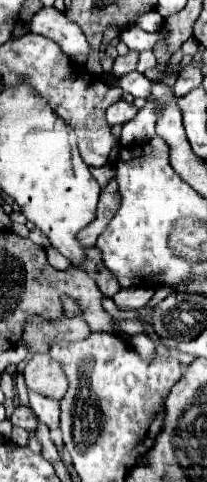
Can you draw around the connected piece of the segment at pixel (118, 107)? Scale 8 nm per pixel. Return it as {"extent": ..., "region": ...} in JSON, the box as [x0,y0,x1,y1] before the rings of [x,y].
{"extent":[106,99,138,125],"region":[[[120,99],[120,103],[114,103],[114,105],[106,111],[106,119],[108,119],[110,125],[116,125],[116,123],[126,123],[126,121],[130,121],[136,113],[138,113],[136,105],[126,103],[124,99]]]}

